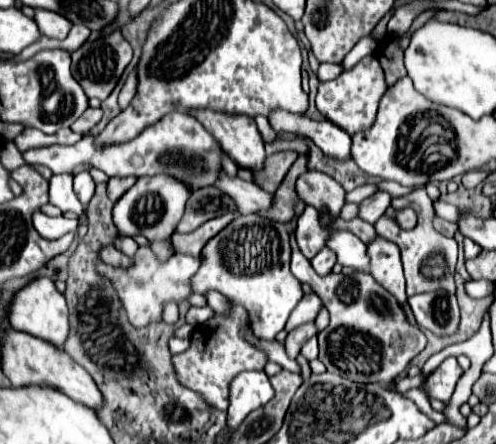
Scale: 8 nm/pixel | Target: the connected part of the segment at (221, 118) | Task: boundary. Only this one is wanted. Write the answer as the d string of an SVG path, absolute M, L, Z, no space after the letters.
M200 110L194 114L220 142L226 154L240 166L248 170L262 170L266 162L264 140L254 126L252 118L214 114L210 110Z

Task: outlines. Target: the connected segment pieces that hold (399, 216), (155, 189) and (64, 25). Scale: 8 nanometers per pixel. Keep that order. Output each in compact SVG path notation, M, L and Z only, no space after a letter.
M388 208L386 210L386 214L396 214L396 220L398 220L398 224L402 226L402 228L406 228L406 230L410 230L410 228L414 228L416 226L416 222L418 222L418 216L416 216L416 212L412 210L412 208L402 208L402 210L398 210L398 212L394 212L392 208Z
M166 174L144 176L114 204L112 210L114 224L122 236L142 234L148 240L170 238L184 216L184 206L188 196L190 190L186 190L182 182L174 182L174 178L166 178Z
M42 8L36 10L34 20L36 20L36 24L44 36L56 38L56 40L64 40L70 26L72 26L72 22L68 18L64 18L62 14L52 12L52 10L42 10Z

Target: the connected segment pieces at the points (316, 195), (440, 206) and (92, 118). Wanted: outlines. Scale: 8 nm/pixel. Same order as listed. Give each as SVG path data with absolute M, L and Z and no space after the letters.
M308 170L306 174L302 174L296 182L296 190L304 204L310 204L314 208L326 208L332 218L340 216L340 210L346 202L344 188L334 178L322 172Z
M438 200L434 208L436 208L436 214L438 214L440 218L444 218L444 220L448 220L448 222L452 222L452 224L458 224L458 220L462 218L462 214L458 212L458 208L452 206L452 204L446 204L444 200Z
M88 108L88 110L86 110L86 112L71 125L71 129L74 132L86 134L86 132L90 132L90 128L92 128L98 120L100 120L100 110Z

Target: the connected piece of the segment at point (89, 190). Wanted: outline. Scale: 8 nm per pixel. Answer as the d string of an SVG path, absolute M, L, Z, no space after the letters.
M86 170L74 176L74 192L76 192L76 196L80 198L82 204L90 202L92 194L94 194L94 180Z

